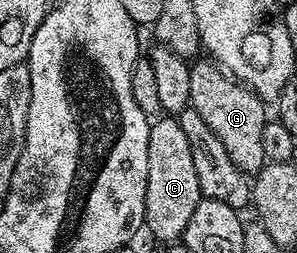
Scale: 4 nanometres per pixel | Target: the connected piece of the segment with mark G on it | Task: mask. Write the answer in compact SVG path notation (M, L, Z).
M196 60L191 63L190 100L191 109L206 120L210 132L222 140L222 148L226 148L230 160L238 164L238 168L249 176L255 176L266 165L262 152L262 128L266 121L266 104L253 90L242 82L229 76L221 67L211 60Z

